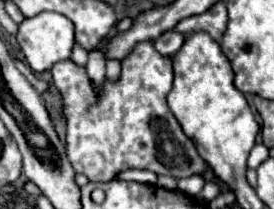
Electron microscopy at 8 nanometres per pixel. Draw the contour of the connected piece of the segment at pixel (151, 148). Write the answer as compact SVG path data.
M144 41L134 47L134 51L122 63L122 77L116 83L106 81L104 93L100 97L94 95L86 69L72 63L70 59L56 63L50 71L54 77L54 87L64 99L66 153L76 173L84 173L90 181L112 181L118 171L134 167L182 179L190 175L202 175L208 169L198 151L194 151L194 141L184 135L180 123L166 105L166 95L172 87L172 59L160 55L152 47L152 41Z

